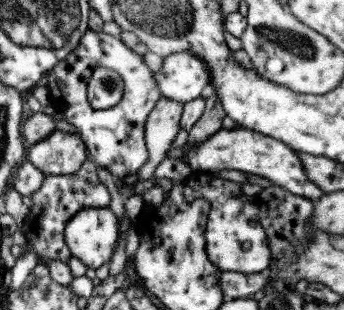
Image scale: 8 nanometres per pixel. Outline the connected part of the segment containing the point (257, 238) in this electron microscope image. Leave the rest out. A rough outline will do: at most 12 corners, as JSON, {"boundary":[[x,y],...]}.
{"boundary":[[191,171],[209,204],[205,252],[220,272],[266,272],[268,240],[240,185]]}

